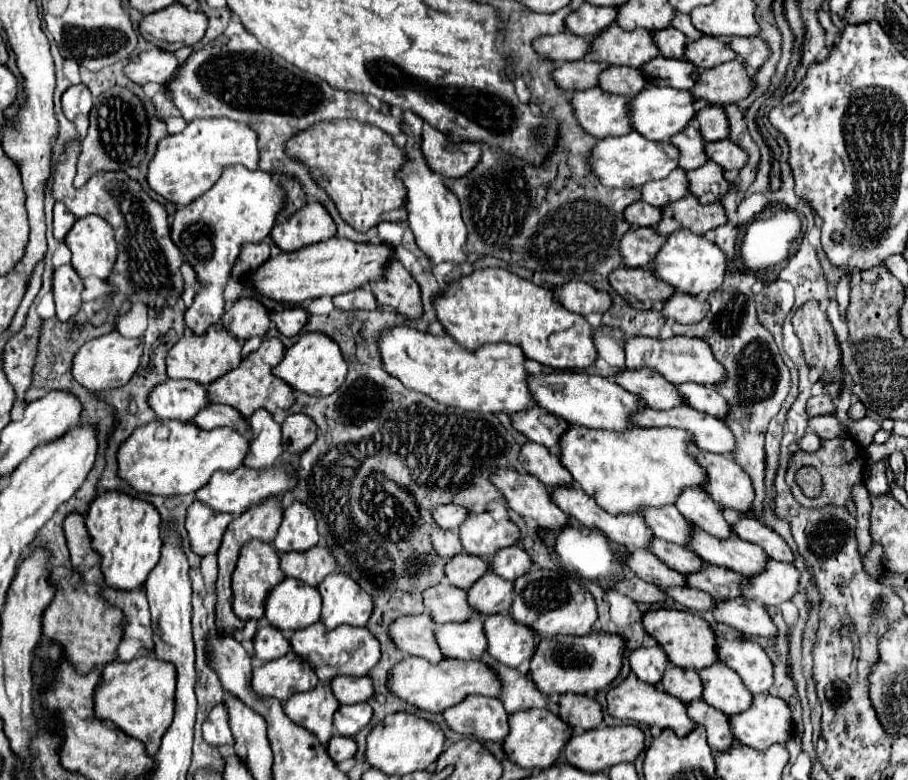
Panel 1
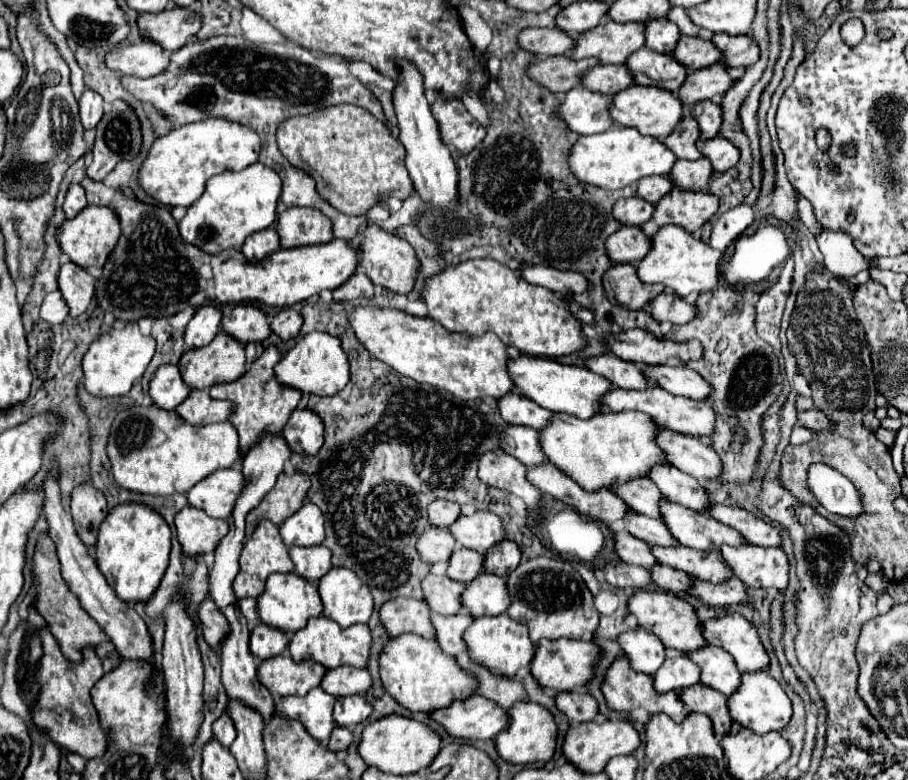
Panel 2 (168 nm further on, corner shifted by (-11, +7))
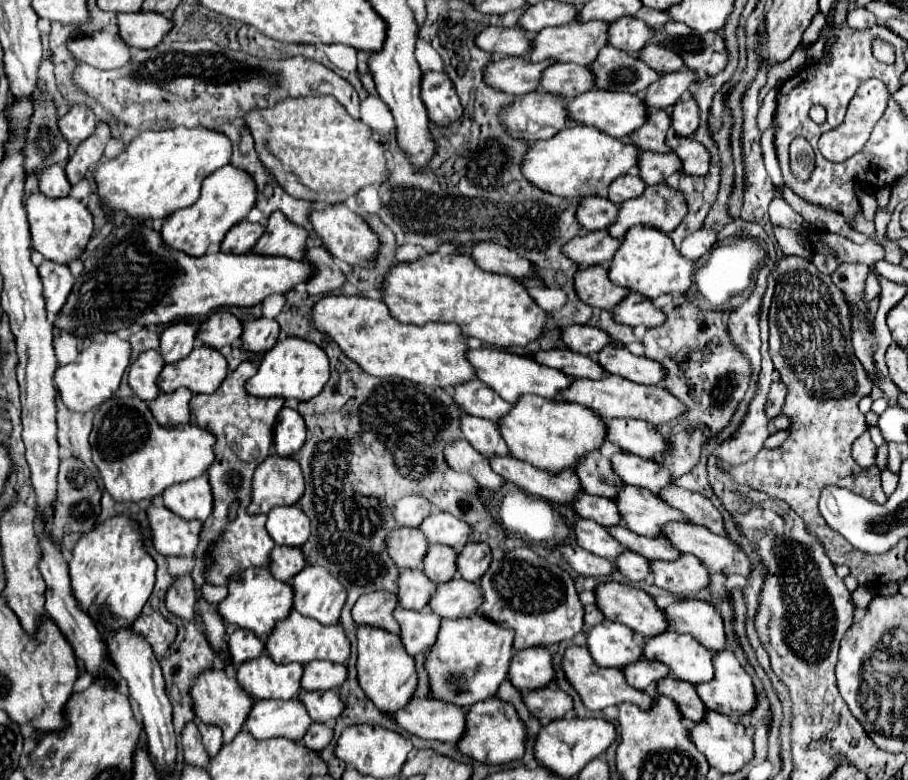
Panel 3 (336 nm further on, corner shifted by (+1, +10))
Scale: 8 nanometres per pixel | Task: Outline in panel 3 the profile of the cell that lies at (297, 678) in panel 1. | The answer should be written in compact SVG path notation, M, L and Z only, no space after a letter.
M267 655L245 661L237 671L237 683L251 699L293 699L301 689L303 665L277 665Z

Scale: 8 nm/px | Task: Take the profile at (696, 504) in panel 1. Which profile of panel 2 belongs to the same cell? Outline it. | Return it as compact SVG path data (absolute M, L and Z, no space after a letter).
M659 464L651 470L651 480L659 486L669 502L681 504L695 512L707 512L711 506L709 492L695 478L683 474L671 464Z

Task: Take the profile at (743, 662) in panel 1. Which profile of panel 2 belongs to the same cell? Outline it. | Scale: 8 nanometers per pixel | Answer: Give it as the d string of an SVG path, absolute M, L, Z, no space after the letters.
M741 614L705 620L703 634L707 644L719 646L735 658L741 674L755 674L769 668L769 654L757 628Z

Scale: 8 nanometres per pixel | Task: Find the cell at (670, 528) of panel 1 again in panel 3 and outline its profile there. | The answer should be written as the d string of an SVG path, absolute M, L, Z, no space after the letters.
M591 451L579 467L575 467L579 481L583 483L583 491L591 495L603 495L607 499L615 499L617 491L623 487L623 481L613 473L611 463L601 451Z

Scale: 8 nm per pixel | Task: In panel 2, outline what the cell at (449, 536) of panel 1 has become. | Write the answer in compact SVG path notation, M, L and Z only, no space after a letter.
M437 526L427 528L419 536L419 542L417 542L417 550L419 550L421 558L429 564L449 560L455 546L457 546L457 542L451 538L451 532L447 528L437 528Z

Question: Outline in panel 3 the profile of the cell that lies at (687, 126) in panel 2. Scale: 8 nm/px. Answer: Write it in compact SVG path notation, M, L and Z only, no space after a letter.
M649 109L647 123L629 135L629 141L639 147L641 151L655 151L655 153L669 153L671 149L665 145L667 129L671 127L671 117L663 109Z

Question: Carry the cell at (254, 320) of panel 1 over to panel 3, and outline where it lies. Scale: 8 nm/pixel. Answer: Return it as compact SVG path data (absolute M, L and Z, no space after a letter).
M215 311L207 321L201 323L197 331L197 339L213 349L221 347L239 347L241 339L241 323L237 317L233 317L227 311Z

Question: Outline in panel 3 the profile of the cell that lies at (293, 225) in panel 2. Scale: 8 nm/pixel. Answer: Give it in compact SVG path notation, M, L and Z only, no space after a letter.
M275 211L269 217L269 233L265 231L261 239L255 243L255 255L269 255L269 257L289 257L289 259L303 259L305 253L307 231L295 223L291 223L283 213Z

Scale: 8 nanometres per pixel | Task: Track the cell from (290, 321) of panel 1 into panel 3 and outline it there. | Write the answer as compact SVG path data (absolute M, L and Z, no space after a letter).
M255 319L243 323L241 335L241 351L247 353L265 353L269 351L279 339L279 325L275 319Z

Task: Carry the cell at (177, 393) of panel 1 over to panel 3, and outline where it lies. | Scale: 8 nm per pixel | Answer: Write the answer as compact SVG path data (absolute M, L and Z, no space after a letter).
M145 351L129 369L129 385L143 401L153 401L159 395L157 377L163 369L163 359L159 351Z

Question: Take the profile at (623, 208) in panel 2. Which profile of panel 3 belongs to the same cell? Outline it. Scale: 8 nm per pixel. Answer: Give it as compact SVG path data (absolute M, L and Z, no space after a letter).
M591 195L581 199L581 205L577 207L577 221L585 231L599 231L611 227L611 223L617 219L617 213L619 207L607 197Z

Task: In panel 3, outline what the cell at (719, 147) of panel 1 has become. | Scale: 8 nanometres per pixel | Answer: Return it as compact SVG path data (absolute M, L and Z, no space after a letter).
M673 131L667 133L667 145L675 155L679 155L683 169L687 175L707 175L709 169L709 153L707 149L691 137L679 137Z

